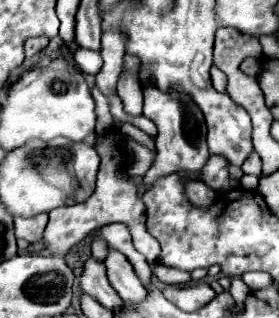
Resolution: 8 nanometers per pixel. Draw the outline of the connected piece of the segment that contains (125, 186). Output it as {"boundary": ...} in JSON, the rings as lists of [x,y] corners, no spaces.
{"boundary":[[[108,131],[104,143],[94,145],[94,149],[100,157],[100,169],[98,169],[96,189],[94,189],[92,197],[88,197],[88,201],[84,201],[84,203],[50,211],[50,221],[44,231],[44,243],[52,255],[64,257],[70,251],[70,247],[80,243],[90,233],[98,231],[100,227],[104,227],[108,223],[120,221],[120,223],[128,225],[136,251],[140,251],[146,257],[146,261],[150,261],[150,265],[152,265],[152,261],[156,261],[160,249],[158,249],[156,239],[144,229],[144,203],[138,197],[138,185],[134,183],[132,177],[126,175],[126,157],[124,157],[124,149],[122,149],[122,139],[124,137],[120,131]]]}

